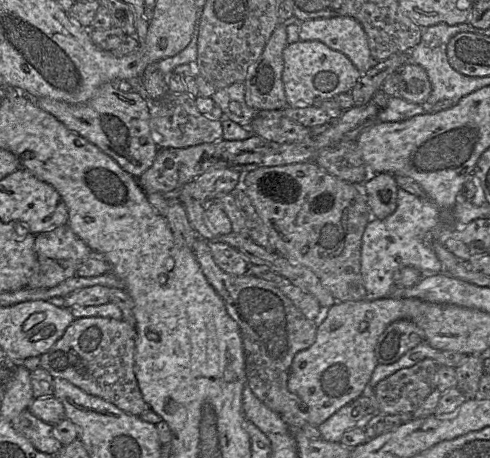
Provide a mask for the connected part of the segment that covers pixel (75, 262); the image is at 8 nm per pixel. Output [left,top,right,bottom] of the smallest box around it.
[24,225,92,288]

